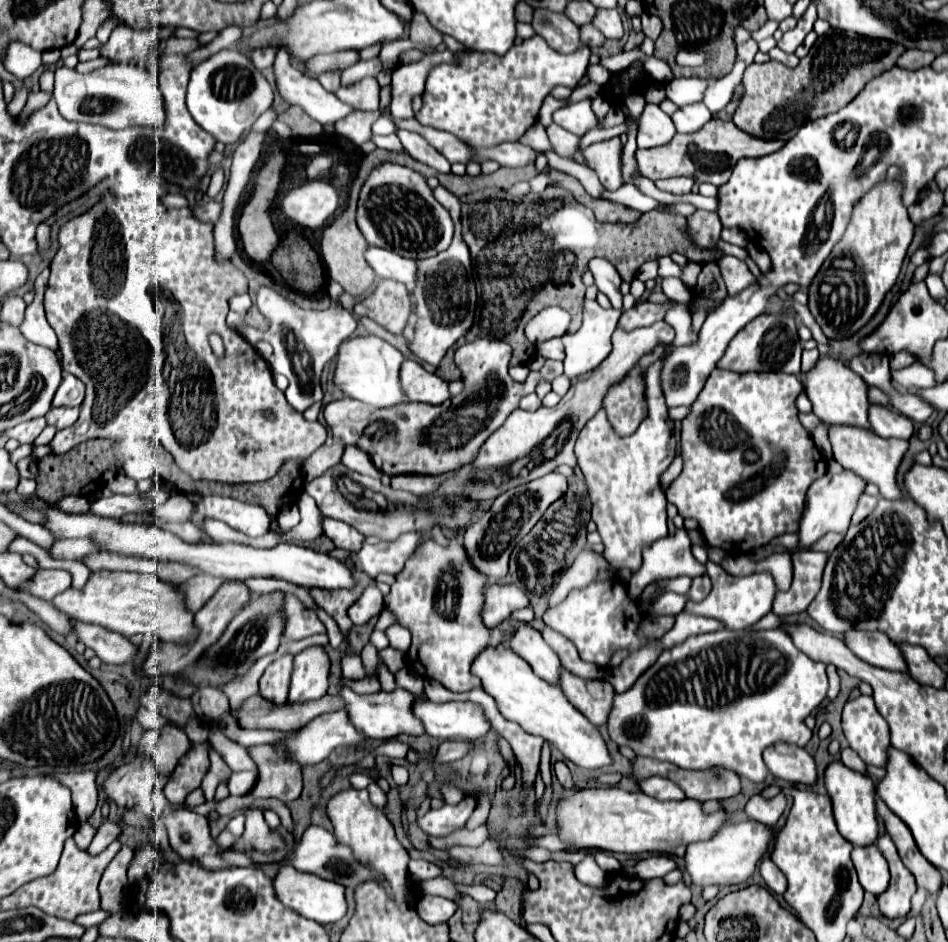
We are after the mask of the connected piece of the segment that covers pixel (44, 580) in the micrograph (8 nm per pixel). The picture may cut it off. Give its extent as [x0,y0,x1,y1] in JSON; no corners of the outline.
[27,570,71,602]

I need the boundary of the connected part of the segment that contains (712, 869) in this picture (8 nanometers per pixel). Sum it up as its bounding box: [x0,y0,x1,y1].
[685,820,775,886]

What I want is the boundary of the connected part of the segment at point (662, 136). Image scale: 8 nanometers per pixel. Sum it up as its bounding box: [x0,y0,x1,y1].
[637,104,675,148]

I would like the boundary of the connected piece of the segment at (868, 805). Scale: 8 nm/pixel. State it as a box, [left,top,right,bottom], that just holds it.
[825,762,877,846]

